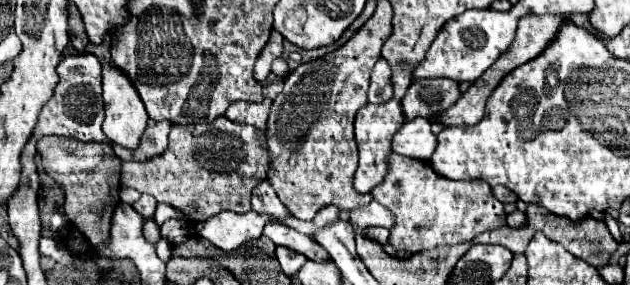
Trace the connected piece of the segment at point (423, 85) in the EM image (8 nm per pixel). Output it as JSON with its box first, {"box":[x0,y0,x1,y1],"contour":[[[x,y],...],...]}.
{"box":[401,79,461,119],"contour":[[[421,79],[415,81],[403,101],[401,109],[407,119],[431,117],[433,113],[443,113],[461,97],[457,83],[451,79]]]}

